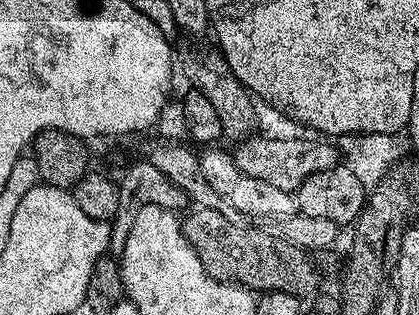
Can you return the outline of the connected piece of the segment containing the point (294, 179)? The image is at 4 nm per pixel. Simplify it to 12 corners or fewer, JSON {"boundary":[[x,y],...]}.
{"boundary":[[261,137],[231,152],[246,178],[293,194],[340,165],[325,138]]}

